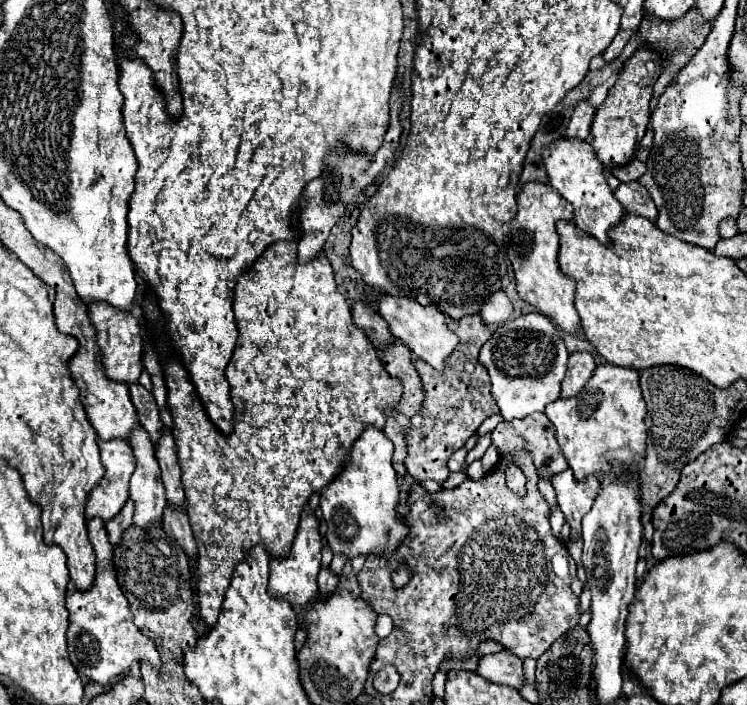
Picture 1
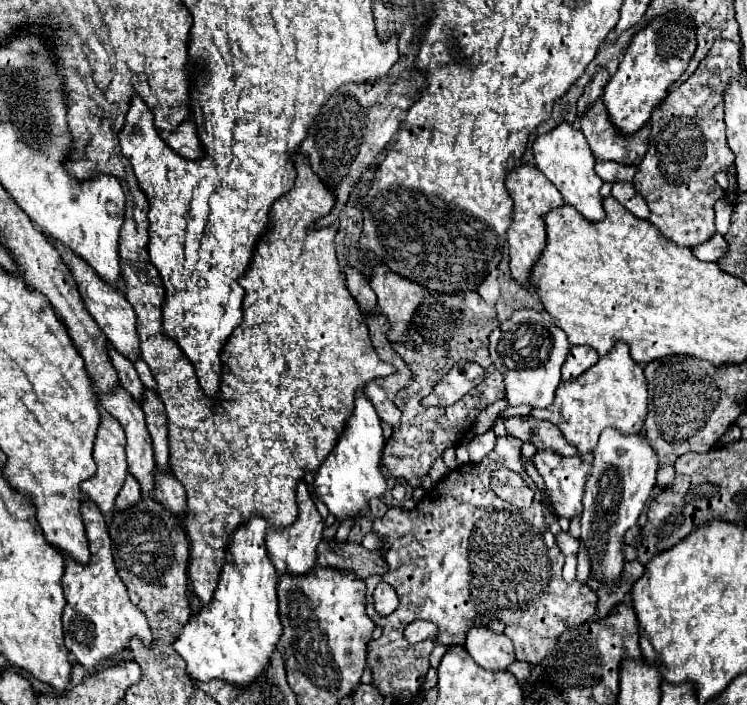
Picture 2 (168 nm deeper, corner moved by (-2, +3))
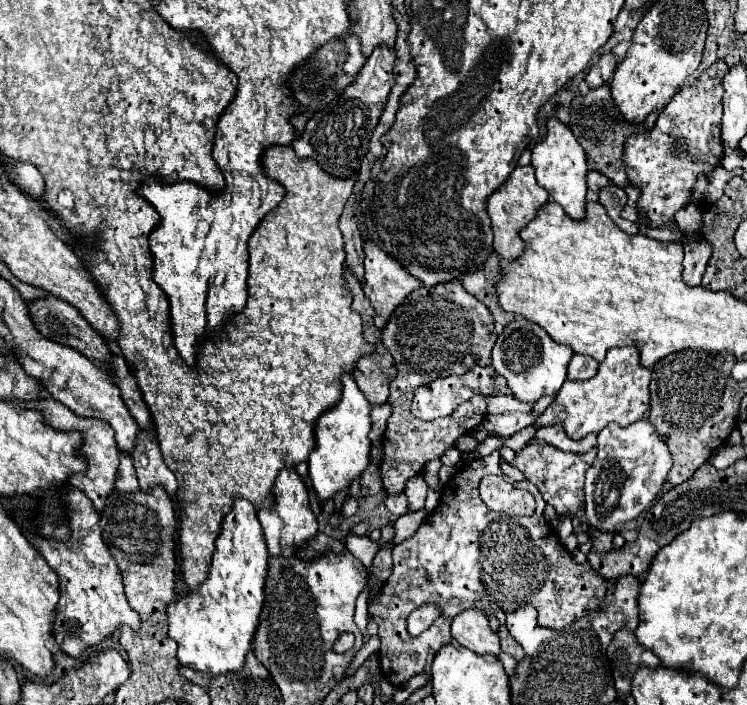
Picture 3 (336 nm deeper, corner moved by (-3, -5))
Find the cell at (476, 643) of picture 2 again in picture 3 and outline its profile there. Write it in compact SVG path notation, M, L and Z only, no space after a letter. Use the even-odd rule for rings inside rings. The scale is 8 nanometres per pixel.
M463 610L451 622L453 638L473 652L499 654L499 636L491 630L489 620L479 610Z

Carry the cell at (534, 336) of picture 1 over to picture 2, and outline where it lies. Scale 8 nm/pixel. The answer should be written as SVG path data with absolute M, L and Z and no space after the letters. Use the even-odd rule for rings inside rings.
M518 310L490 334L490 358L504 376L506 400L510 406L548 408L560 384L560 368L570 352L566 334L538 310Z

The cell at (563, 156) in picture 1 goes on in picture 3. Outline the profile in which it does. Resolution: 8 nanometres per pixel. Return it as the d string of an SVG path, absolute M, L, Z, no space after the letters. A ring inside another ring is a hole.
M547 118L547 134L545 138L533 148L531 164L535 168L535 178L541 188L545 188L571 218L581 220L585 216L585 194L587 194L587 158L581 144L575 140L573 132L559 122L557 118Z

